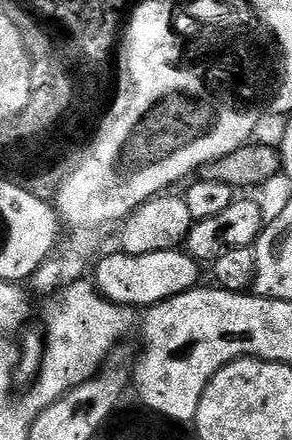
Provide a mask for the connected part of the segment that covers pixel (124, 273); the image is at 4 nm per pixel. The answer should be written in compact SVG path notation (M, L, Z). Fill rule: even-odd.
M171 248L158 250L154 254L138 254L137 256L113 250L109 256L103 256L99 257L95 265L94 283L104 299L122 308L147 310L178 294L188 292L201 283L201 261L195 260L186 250Z

